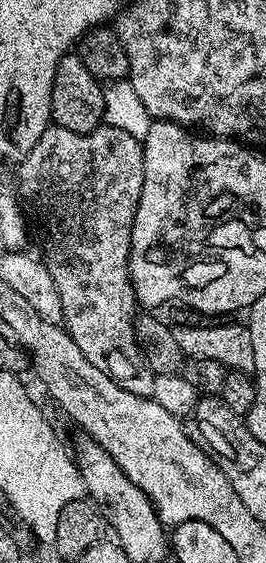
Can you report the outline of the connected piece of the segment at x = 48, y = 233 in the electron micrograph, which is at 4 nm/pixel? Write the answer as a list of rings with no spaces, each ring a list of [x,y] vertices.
[[[51,124],[41,140],[33,144],[33,152],[18,163],[17,170],[17,194],[33,226],[35,221],[39,229],[43,241],[41,260],[49,268],[49,276],[53,276],[57,296],[61,296],[62,325],[67,334],[85,352],[85,360],[93,368],[104,370],[117,388],[125,388],[125,392],[133,392],[138,398],[150,398],[156,374],[149,368],[135,339],[137,303],[129,276],[133,224],[145,180],[143,142],[129,136],[129,132],[121,132],[121,128],[106,124],[88,134],[69,132],[69,128]]]

